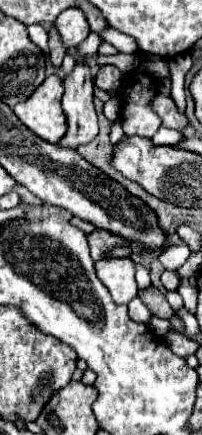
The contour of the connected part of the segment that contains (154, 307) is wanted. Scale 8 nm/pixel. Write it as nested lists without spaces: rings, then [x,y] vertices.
[[[149,287],[145,291],[139,291],[139,299],[149,307],[149,311],[161,319],[171,319],[175,317],[175,311],[171,311],[171,305],[163,297],[163,293],[155,287]]]

